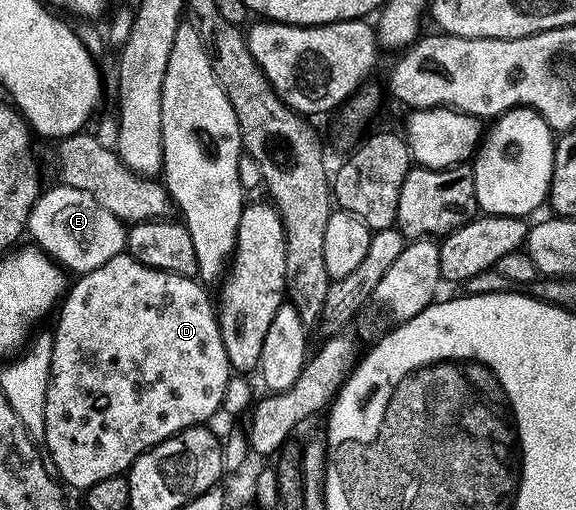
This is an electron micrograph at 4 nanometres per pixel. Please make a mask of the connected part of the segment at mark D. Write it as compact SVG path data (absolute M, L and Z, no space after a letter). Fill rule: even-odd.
M127 253L111 257L105 265L93 272L87 272L76 280L78 283L68 288L63 302L60 304L61 316L57 319L57 332L52 332L53 356L50 365L49 388L46 393L45 441L44 450L55 461L60 475L60 482L84 489L95 485L95 481L103 481L103 477L111 477L128 472L134 461L156 443L161 443L188 427L200 427L208 424L213 414L221 411L223 393L227 389L227 381L231 378L229 358L223 349L221 328L217 322L217 311L202 284L193 277L172 275L159 269L145 267L132 259Z

